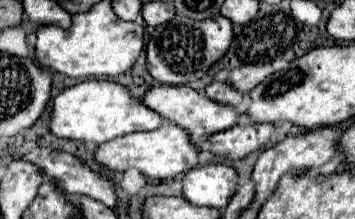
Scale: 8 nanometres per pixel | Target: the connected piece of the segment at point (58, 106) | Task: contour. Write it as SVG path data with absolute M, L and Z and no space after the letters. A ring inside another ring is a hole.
M90 79L76 83L74 87L68 87L54 97L48 131L58 139L88 141L98 145L134 131L152 131L160 125L162 117L158 113L152 113L148 107L140 105L140 101L134 101L126 87L114 81Z

